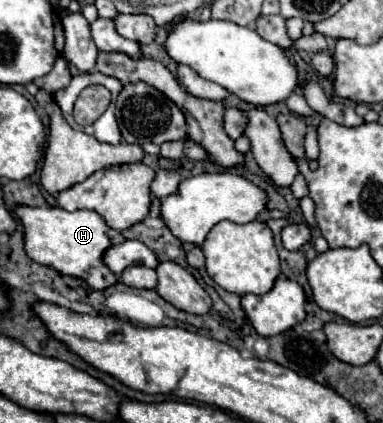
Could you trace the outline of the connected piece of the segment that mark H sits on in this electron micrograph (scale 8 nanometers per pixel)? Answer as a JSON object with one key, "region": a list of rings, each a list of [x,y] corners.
{"region":[[[16,206],[16,218],[20,220],[20,224],[24,226],[24,248],[26,248],[26,254],[38,262],[38,264],[44,264],[44,266],[52,266],[54,270],[58,270],[60,274],[66,274],[66,276],[76,276],[76,278],[82,278],[86,280],[94,290],[104,290],[112,284],[118,282],[118,276],[112,274],[106,264],[102,262],[102,252],[112,246],[112,244],[120,244],[124,242],[124,236],[118,232],[118,230],[112,230],[110,226],[104,224],[102,216],[98,216],[96,212],[92,210],[76,210],[76,212],[66,212],[62,208],[56,208],[56,206]]]}

